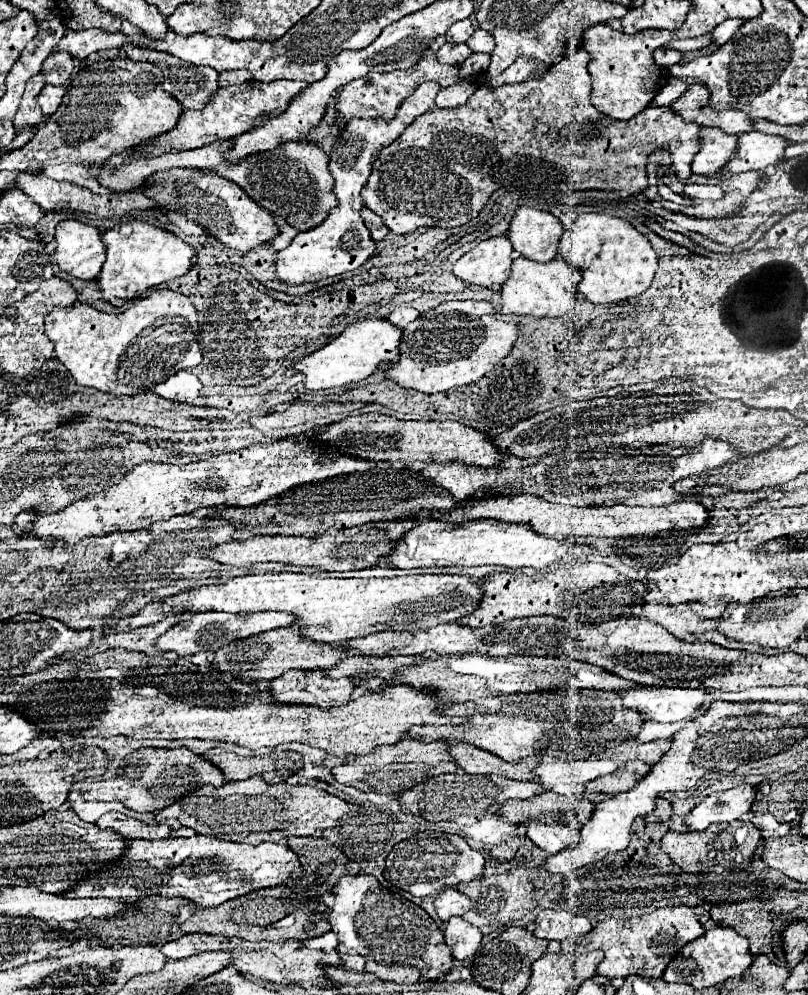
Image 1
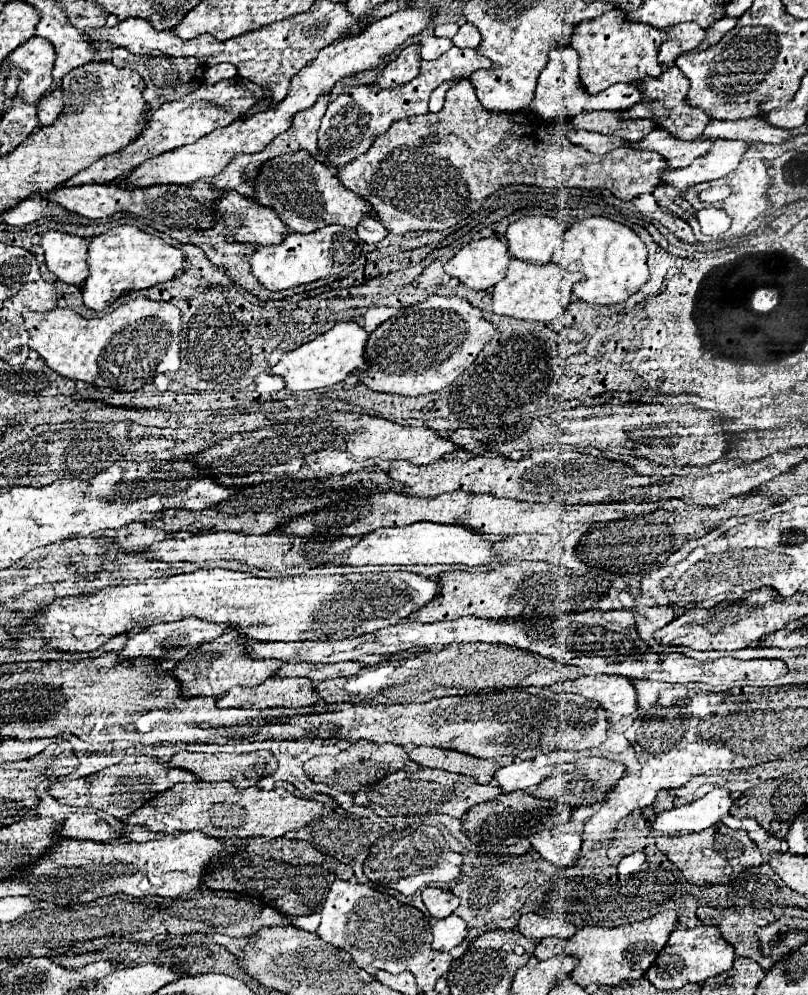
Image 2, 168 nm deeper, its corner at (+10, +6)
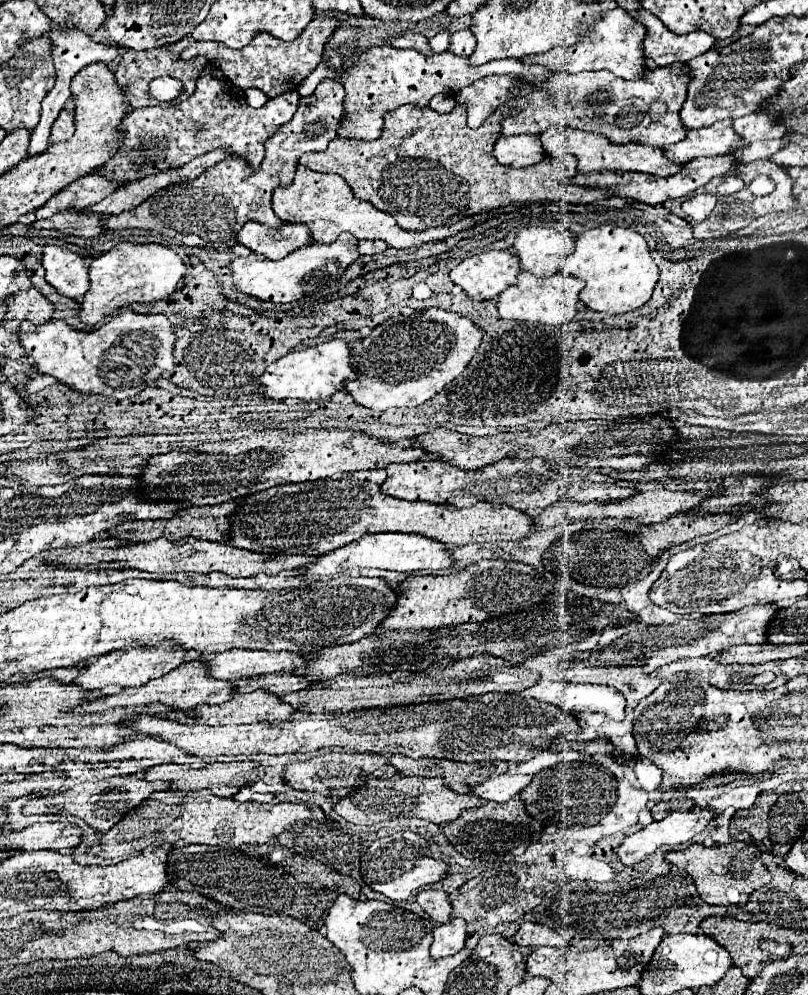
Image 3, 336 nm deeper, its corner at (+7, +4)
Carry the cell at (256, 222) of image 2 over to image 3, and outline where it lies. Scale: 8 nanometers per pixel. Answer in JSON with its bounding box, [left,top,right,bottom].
[237,222,313,260]

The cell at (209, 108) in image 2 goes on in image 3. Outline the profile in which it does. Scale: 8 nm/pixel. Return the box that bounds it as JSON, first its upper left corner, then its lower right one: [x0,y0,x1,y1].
[35,172,121,218]

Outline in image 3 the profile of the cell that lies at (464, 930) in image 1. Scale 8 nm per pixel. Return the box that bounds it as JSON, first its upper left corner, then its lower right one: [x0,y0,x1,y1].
[431,918,465,958]

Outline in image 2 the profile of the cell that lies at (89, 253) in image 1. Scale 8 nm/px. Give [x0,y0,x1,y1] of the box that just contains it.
[40,230,88,286]

